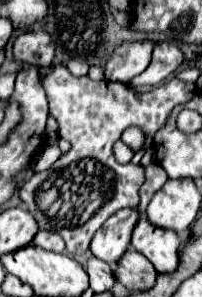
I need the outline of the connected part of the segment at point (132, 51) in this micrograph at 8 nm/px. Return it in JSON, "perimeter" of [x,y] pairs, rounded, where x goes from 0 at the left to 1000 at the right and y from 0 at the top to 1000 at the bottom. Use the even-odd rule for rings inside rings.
{"perimeter":[[[738,135],[609,141],[540,189],[520,222],[520,263],[550,276],[639,276],[738,222],[757,155],[767,148]]]}

